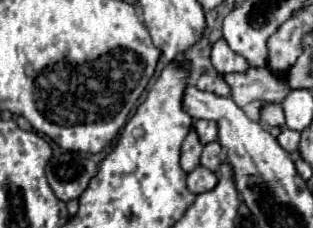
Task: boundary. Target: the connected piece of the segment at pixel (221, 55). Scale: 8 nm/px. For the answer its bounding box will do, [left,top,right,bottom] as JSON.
[212,39,248,73]

